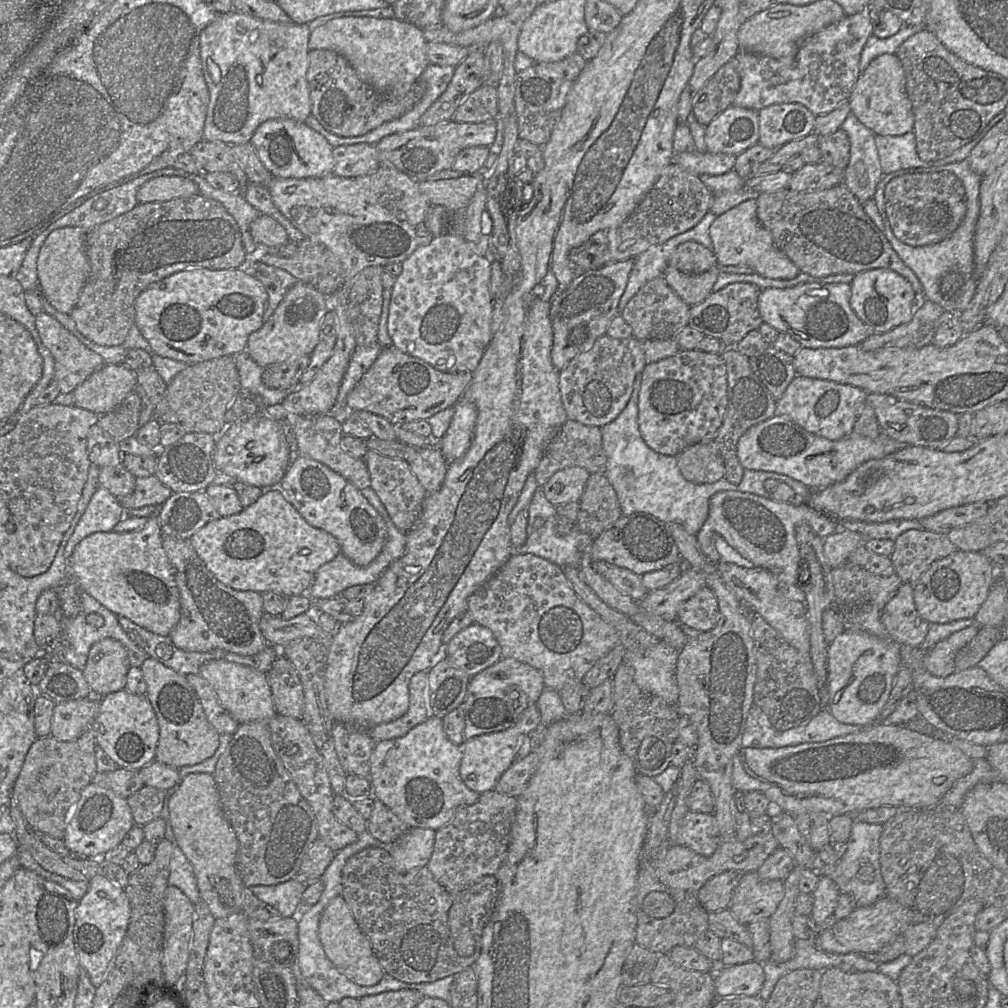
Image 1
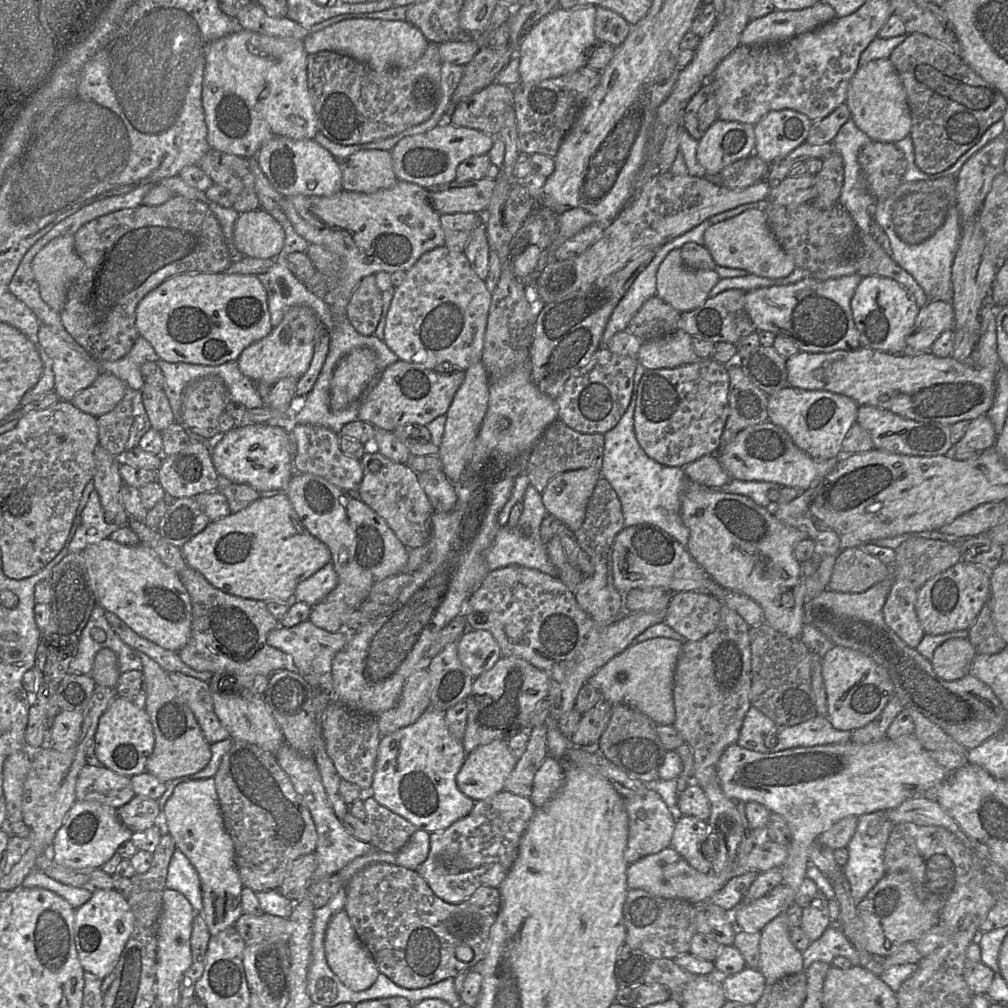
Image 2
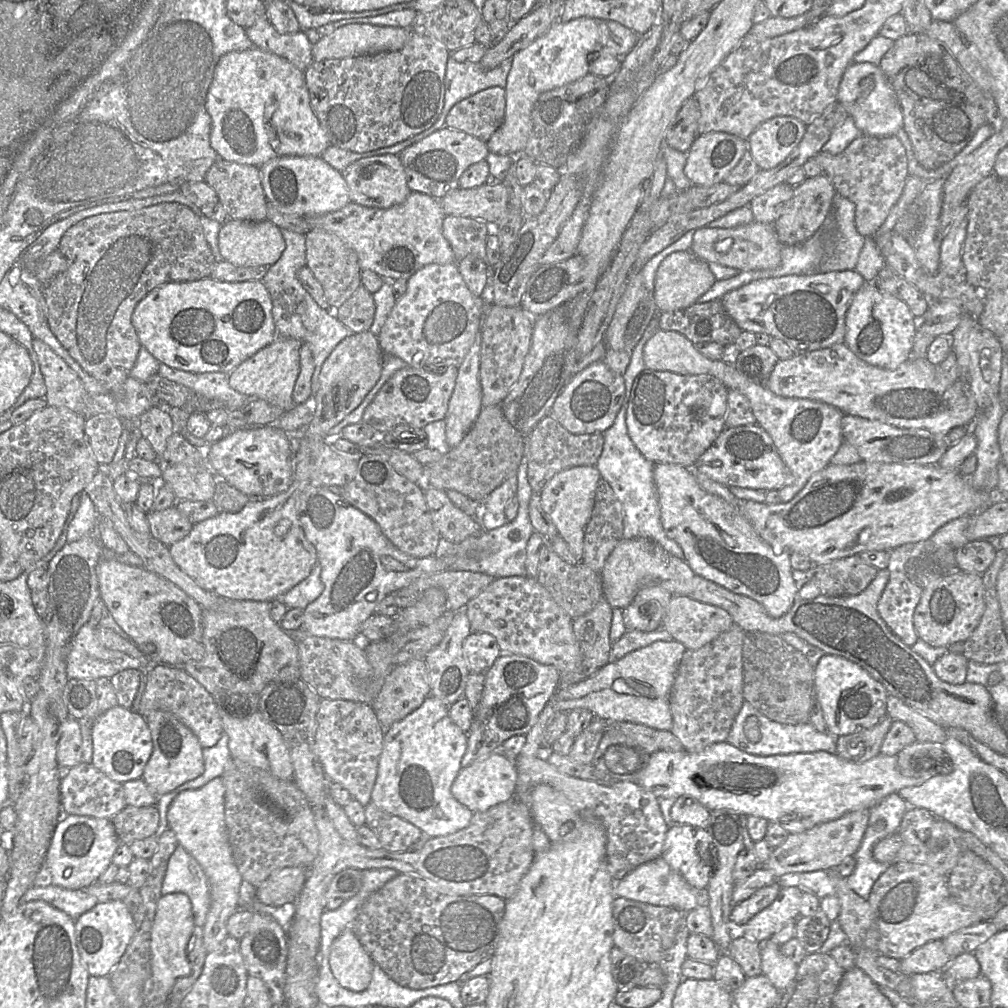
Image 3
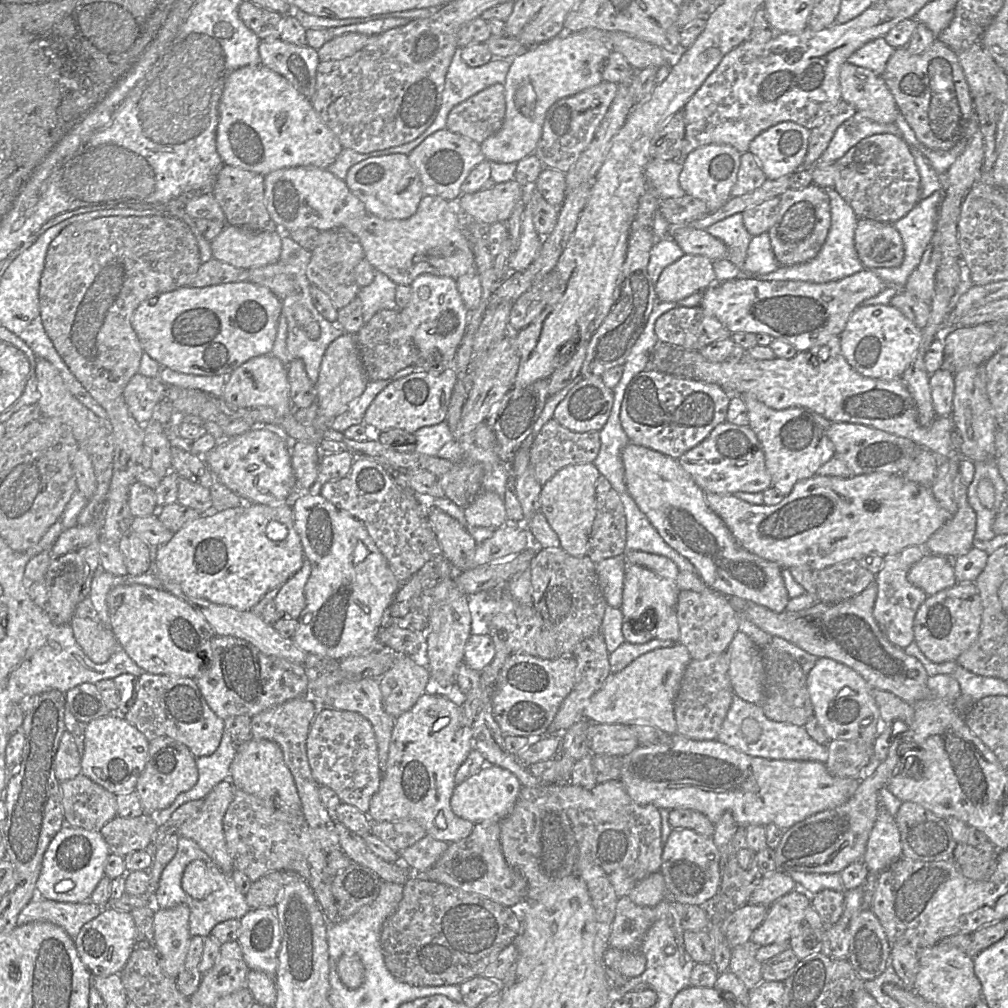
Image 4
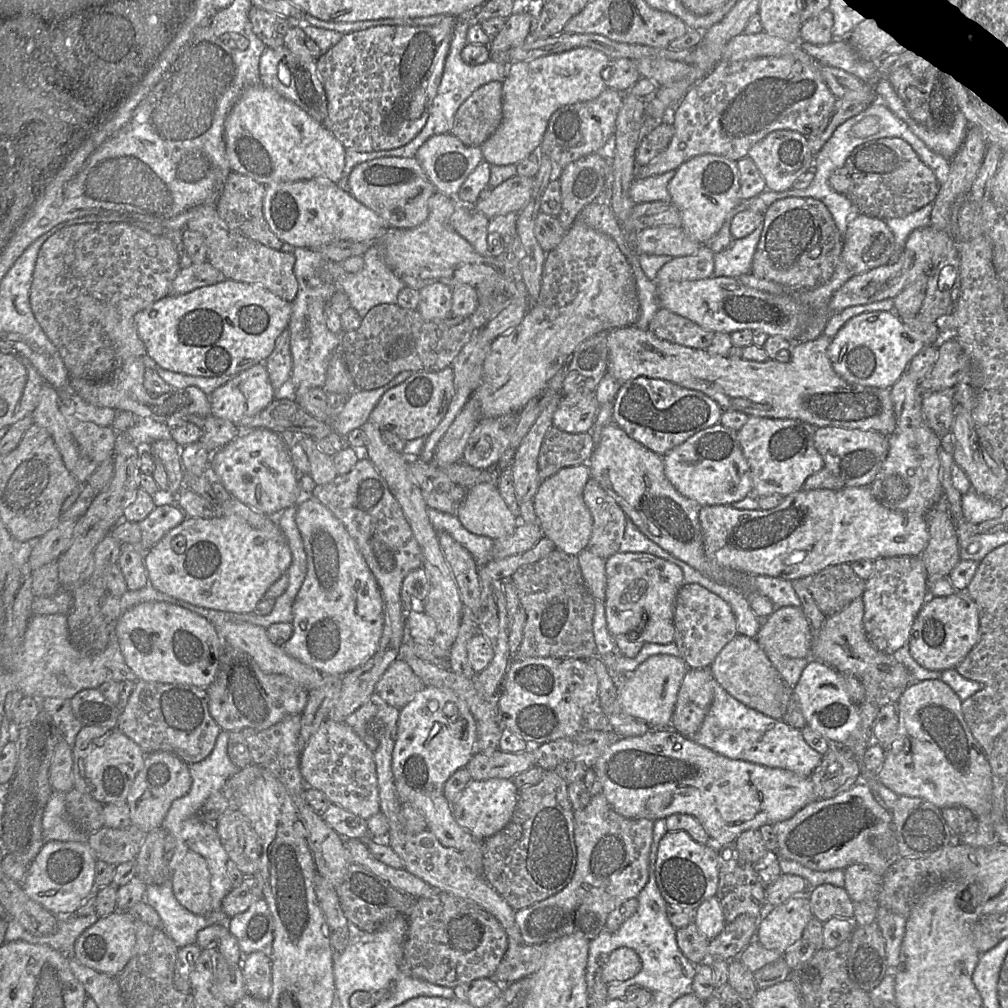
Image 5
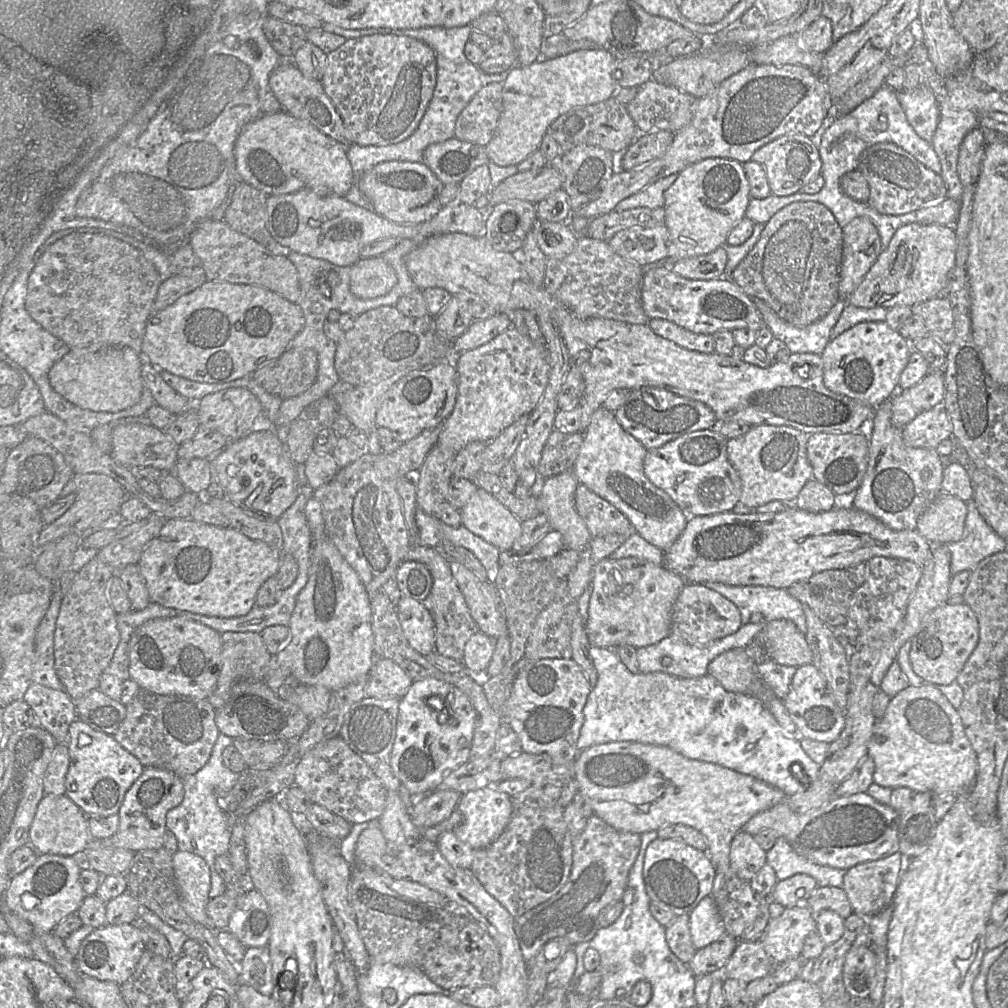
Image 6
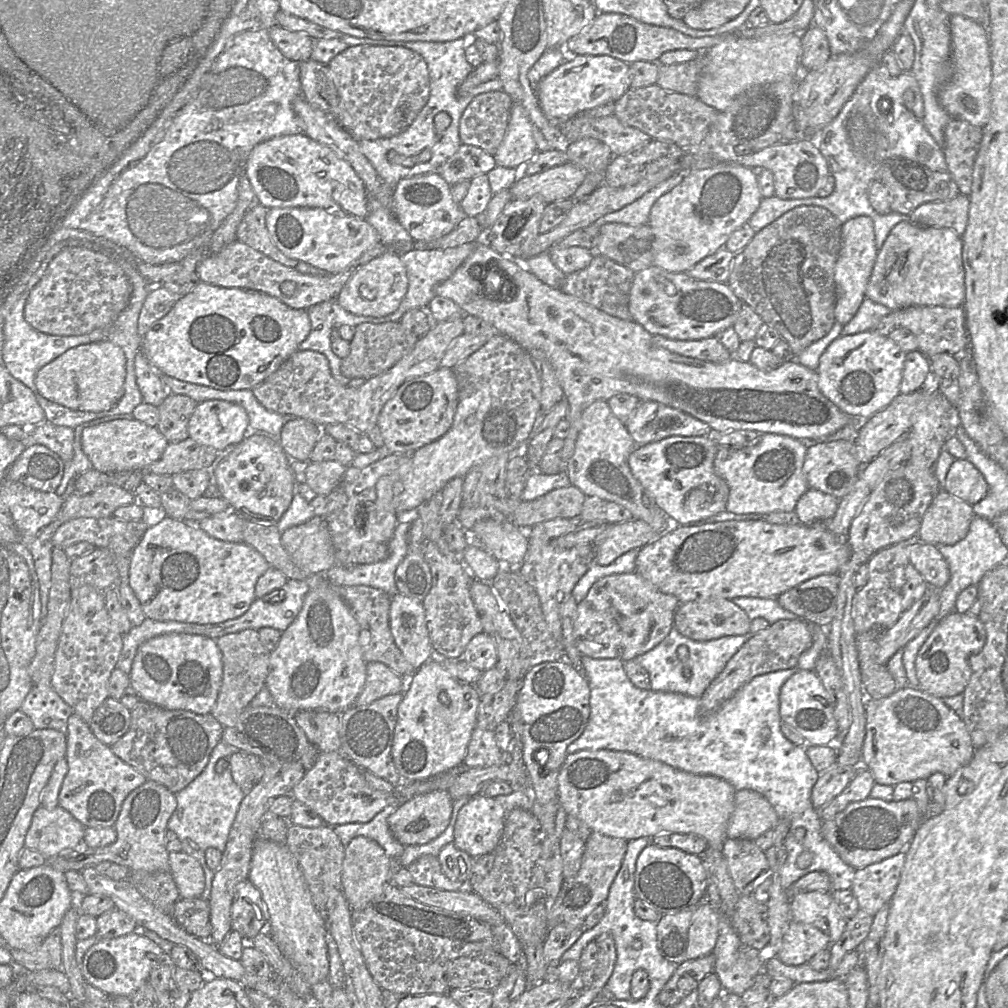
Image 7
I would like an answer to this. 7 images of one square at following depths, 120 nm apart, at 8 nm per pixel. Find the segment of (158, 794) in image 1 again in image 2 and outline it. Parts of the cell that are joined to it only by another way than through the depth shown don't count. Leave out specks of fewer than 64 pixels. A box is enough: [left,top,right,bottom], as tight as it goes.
[117,795,158,833]

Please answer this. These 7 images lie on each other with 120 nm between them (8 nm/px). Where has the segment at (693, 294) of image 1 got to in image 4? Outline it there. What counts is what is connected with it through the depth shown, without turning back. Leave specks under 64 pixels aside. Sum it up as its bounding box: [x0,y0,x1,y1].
[654,254,715,303]

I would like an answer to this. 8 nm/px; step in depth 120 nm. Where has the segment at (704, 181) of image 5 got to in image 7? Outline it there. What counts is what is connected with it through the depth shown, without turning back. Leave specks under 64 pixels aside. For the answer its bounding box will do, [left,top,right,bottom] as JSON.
[647,163,762,273]

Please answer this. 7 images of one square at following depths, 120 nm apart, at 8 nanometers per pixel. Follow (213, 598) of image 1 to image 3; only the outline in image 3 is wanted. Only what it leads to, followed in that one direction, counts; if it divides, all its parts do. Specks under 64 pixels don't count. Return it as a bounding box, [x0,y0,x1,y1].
[183,600,300,701]

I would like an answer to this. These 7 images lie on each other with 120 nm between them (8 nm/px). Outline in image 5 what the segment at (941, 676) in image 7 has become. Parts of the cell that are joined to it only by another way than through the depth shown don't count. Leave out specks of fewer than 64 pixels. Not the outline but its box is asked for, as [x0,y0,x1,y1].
[910,592,980,672]

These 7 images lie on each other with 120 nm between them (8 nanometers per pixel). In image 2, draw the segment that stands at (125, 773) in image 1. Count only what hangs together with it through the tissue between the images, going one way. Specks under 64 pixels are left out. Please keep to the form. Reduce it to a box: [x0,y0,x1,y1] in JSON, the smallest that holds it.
[76,764,134,809]

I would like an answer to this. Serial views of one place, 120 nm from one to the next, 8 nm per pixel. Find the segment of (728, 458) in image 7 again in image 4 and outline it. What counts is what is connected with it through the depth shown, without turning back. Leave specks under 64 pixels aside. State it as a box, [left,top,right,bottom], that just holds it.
[741,393,835,496]

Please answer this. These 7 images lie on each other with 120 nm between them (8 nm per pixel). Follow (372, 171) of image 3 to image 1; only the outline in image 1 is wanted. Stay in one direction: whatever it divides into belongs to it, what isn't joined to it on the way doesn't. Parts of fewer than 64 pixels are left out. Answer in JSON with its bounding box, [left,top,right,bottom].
[333,143,382,178]

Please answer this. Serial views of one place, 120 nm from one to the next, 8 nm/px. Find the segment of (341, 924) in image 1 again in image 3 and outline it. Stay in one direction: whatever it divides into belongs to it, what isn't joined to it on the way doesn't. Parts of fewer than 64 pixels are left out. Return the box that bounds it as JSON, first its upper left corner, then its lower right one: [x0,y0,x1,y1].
[329,928,374,992]

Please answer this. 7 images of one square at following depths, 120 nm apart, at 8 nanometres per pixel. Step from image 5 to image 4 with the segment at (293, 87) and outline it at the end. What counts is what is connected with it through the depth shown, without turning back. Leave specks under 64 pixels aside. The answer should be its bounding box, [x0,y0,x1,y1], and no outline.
[259,39,320,100]

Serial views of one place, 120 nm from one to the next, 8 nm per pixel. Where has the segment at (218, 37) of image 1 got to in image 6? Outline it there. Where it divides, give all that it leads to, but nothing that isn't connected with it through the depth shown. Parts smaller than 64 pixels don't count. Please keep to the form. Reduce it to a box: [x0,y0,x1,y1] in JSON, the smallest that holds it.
[235,111,354,197]

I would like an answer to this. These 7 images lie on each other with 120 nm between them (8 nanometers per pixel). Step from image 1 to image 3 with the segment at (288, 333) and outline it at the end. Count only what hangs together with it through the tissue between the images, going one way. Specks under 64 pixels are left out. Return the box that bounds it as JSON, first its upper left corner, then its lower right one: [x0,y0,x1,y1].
[229,337,301,412]

